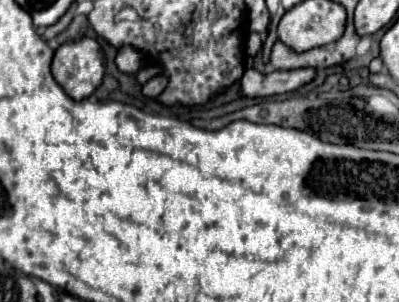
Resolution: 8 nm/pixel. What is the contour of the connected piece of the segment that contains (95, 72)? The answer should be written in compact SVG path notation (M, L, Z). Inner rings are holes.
M92 38L62 44L52 60L52 76L72 100L88 98L104 76L100 46Z

